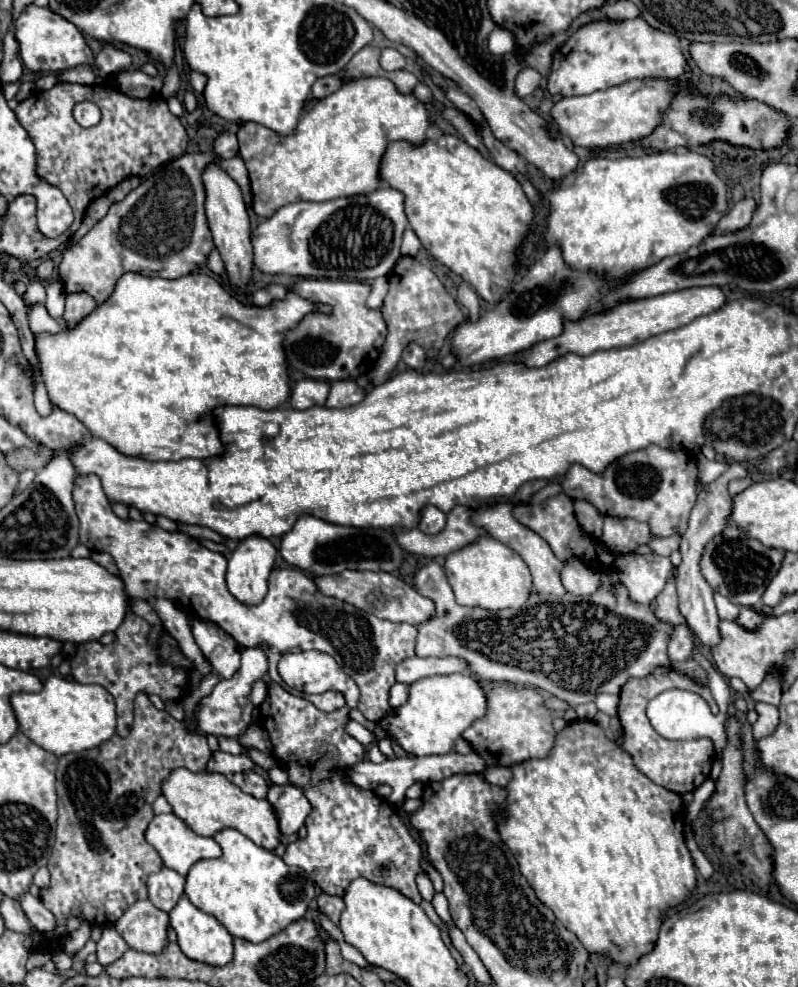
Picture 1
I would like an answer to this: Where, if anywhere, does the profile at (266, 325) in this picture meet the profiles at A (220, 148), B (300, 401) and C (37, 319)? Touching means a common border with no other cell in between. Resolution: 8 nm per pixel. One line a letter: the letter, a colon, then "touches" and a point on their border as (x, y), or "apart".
A: apart
B: touches (289, 395)
C: touches (50, 332)

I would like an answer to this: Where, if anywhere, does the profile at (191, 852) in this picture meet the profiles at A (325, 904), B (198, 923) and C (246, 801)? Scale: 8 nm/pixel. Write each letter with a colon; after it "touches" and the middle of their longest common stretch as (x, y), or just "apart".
A: apart
B: apart
C: touches (189, 826)

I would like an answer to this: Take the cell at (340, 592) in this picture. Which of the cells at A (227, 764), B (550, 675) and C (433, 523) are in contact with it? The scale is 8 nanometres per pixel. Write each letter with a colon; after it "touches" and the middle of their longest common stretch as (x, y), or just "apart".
A: apart
B: touches (427, 598)
C: apart

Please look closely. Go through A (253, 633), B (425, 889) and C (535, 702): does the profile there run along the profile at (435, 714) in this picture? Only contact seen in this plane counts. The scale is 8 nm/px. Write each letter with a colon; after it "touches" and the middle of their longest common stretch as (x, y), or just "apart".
A: touches (384, 713)
B: apart
C: touches (480, 716)

